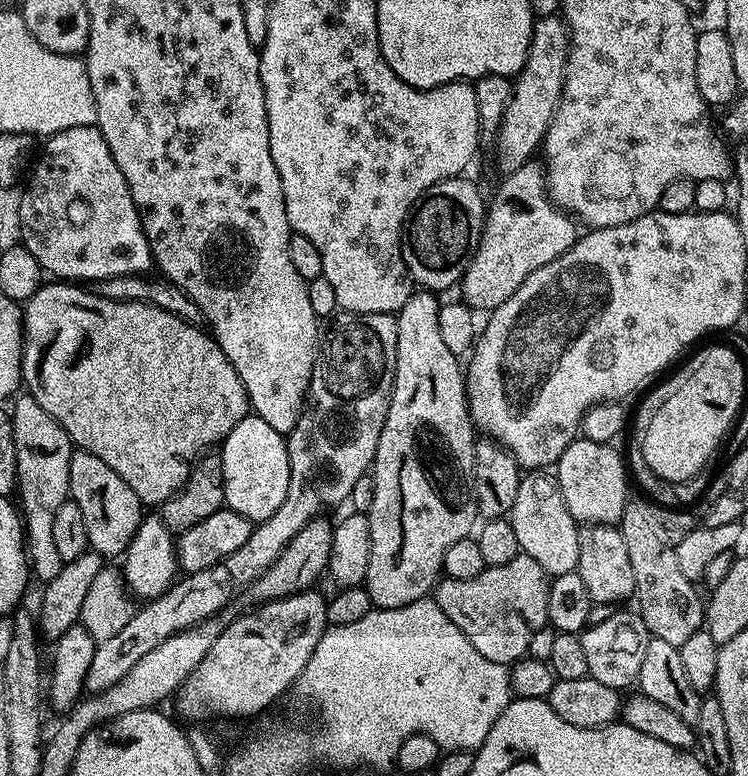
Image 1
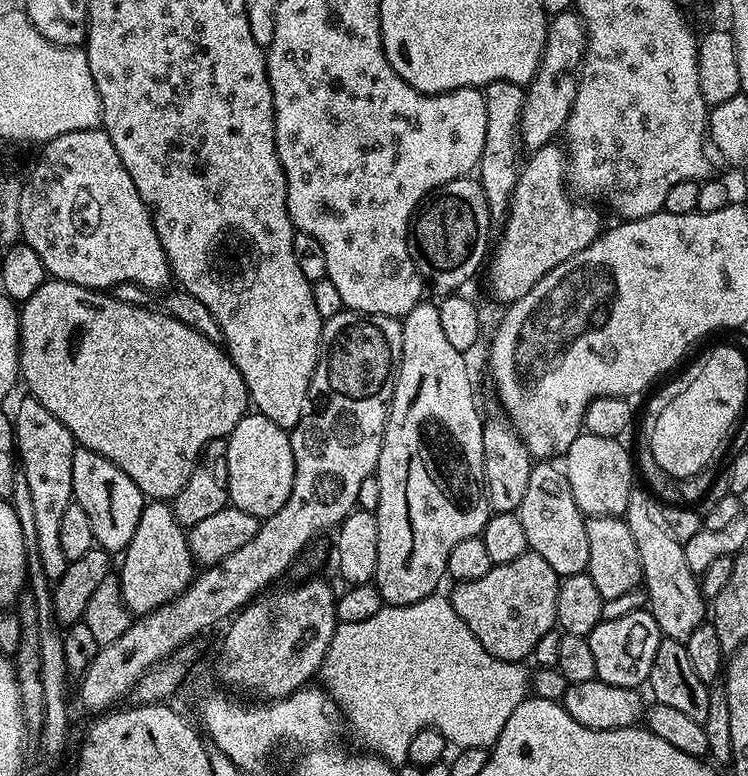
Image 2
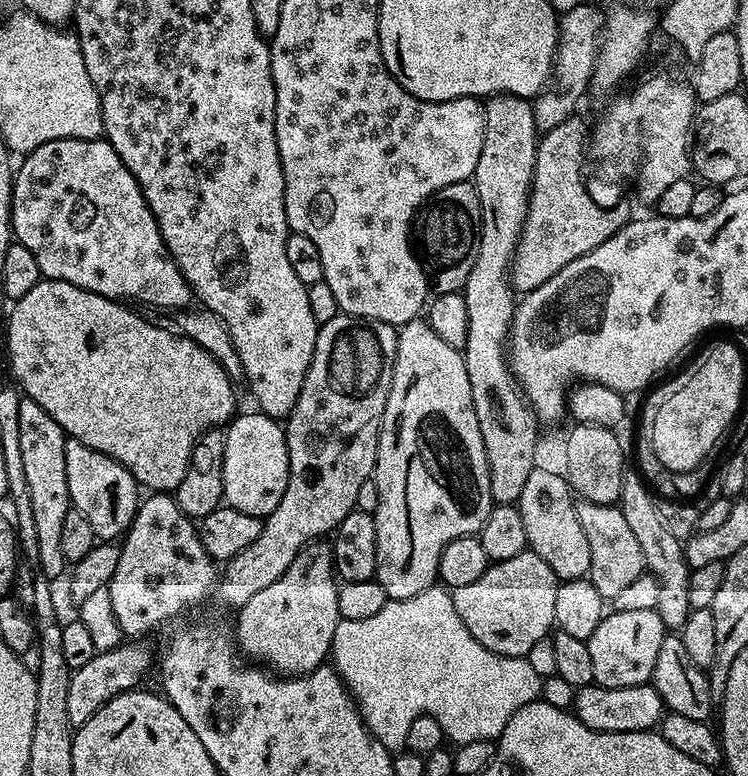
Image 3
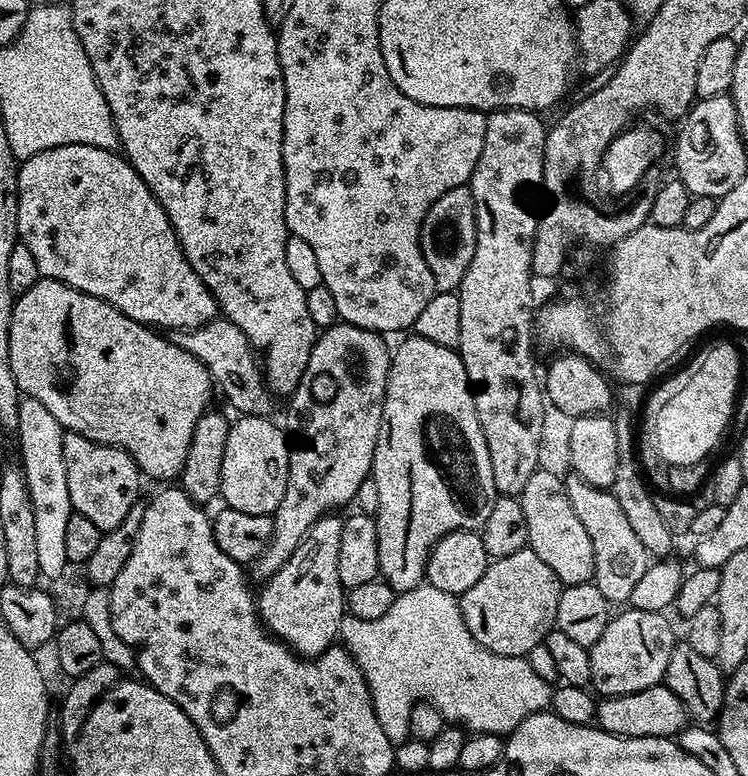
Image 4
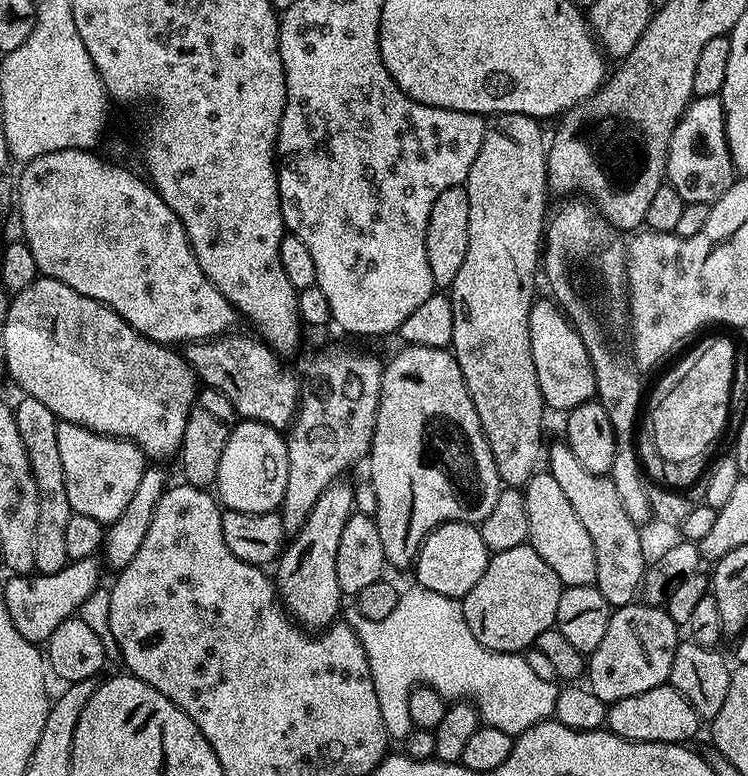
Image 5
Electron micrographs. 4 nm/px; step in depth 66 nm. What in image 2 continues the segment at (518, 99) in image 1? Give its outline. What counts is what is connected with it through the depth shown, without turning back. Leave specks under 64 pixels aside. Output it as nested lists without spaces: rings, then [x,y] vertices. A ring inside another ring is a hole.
[[[575,11],[555,13],[548,21],[548,33],[544,39],[544,52],[540,56],[540,65],[536,68],[536,75],[528,81],[524,93],[524,105],[520,114],[520,130],[518,140],[528,150],[535,150],[544,144],[553,143],[552,136],[563,129],[565,121],[568,120],[568,112],[572,109],[571,91],[563,92],[560,89],[559,80],[568,71],[579,65],[583,54],[586,37],[584,35],[584,24],[576,15]]]

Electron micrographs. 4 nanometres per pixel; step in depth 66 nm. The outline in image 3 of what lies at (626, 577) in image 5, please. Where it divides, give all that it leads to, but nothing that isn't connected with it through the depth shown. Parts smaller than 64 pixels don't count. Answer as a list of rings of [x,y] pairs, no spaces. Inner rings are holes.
[[[580,500],[576,506],[578,522],[586,542],[590,542],[590,570],[587,579],[605,602],[615,598],[625,586],[631,586],[640,576],[645,575],[644,555],[635,534],[626,522],[626,514],[616,504],[595,504]]]

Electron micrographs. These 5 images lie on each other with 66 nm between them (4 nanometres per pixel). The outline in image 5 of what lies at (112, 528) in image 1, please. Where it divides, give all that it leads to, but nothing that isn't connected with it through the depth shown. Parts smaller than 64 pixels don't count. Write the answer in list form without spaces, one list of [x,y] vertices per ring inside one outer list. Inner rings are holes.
[[[65,420],[56,425],[58,432],[58,455],[62,458],[62,474],[66,478],[66,498],[70,498],[73,512],[86,514],[102,525],[113,524],[130,502],[138,481],[146,467],[144,451],[133,440],[118,436],[103,436],[71,424]]]

